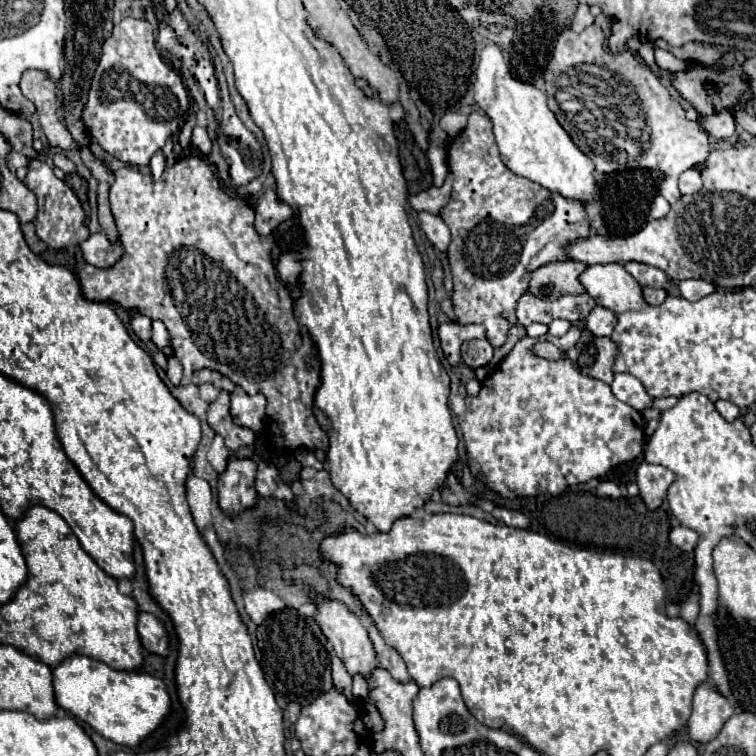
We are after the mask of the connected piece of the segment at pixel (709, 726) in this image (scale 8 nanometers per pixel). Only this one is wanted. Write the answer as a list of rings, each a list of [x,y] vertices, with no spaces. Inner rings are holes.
[[[700,683],[692,699],[692,715],[688,719],[688,735],[696,743],[712,741],[722,725],[734,715],[730,701],[710,683]]]

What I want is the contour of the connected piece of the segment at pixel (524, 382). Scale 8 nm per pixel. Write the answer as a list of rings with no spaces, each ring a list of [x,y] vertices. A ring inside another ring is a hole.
[[[574,325],[562,337],[546,333],[538,339],[520,339],[502,363],[482,381],[480,393],[476,397],[466,397],[466,411],[458,417],[458,425],[464,435],[468,467],[502,497],[534,497],[538,493],[558,495],[570,485],[604,477],[612,467],[636,459],[644,449],[646,421],[642,413],[618,401],[608,383],[582,375],[572,367],[570,359],[548,361],[532,353],[532,347],[540,341],[552,341],[558,349],[568,351],[578,339],[580,329]]]

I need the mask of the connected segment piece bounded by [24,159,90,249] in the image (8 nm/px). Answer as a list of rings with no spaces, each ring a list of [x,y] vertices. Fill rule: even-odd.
[[[28,159],[28,175],[26,175],[26,187],[36,195],[38,199],[38,217],[34,221],[36,235],[52,249],[66,249],[72,245],[80,245],[90,233],[84,225],[84,211],[74,195],[74,191],[60,179],[56,179],[52,167],[40,159]]]

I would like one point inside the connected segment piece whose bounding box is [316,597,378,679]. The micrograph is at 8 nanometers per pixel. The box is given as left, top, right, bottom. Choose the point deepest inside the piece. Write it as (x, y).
(343, 629)

